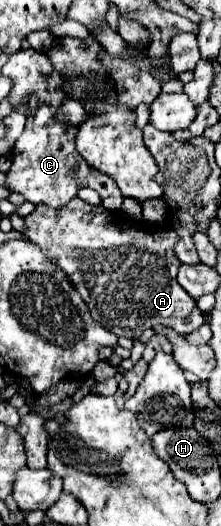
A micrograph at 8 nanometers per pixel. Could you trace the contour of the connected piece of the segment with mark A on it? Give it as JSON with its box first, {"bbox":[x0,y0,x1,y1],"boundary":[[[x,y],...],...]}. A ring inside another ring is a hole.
{"bbox":[19,196,205,340],"boundary":[[[77,196],[67,206],[61,206],[61,208],[39,204],[23,220],[25,220],[25,228],[19,232],[25,236],[25,240],[37,244],[51,260],[55,260],[61,266],[61,270],[69,276],[71,284],[87,304],[93,320],[113,330],[113,334],[135,340],[141,336],[143,330],[157,324],[169,326],[179,334],[189,334],[205,322],[203,314],[197,310],[191,296],[187,296],[187,292],[177,284],[179,260],[173,254],[173,246],[177,244],[177,236],[173,228],[135,224],[135,222],[129,222],[121,212],[115,212],[115,214],[107,212],[103,206],[87,204]]]}

